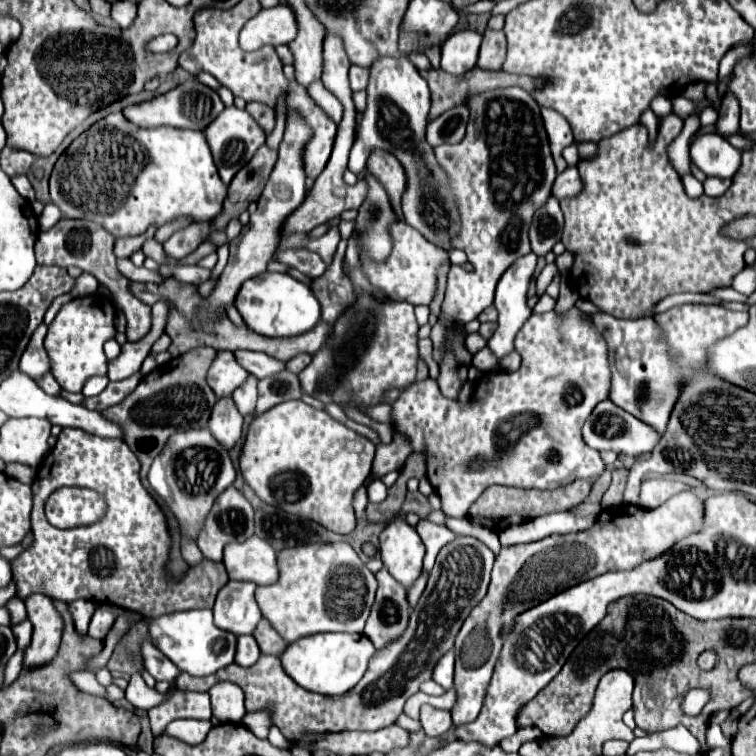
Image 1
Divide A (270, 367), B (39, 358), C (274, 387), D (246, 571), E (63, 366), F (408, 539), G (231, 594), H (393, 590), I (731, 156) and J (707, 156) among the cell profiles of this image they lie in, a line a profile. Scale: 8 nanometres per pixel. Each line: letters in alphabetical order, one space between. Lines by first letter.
A
B
C
D
E
F
G
H
I J

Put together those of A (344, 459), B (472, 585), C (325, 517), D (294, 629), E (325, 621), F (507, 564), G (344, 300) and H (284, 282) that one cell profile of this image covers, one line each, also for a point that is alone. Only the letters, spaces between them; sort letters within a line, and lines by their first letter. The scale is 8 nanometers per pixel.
A C
B
D E
F
G
H

